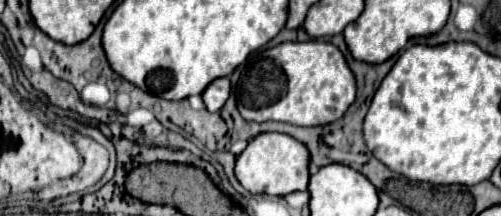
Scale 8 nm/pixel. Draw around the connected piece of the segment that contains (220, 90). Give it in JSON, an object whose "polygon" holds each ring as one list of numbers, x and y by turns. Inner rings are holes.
{"polygon":[[218,78,218,80,210,82,210,86,202,94,204,104,210,112,218,112,226,104,228,96,230,96,230,80,228,78]]}

